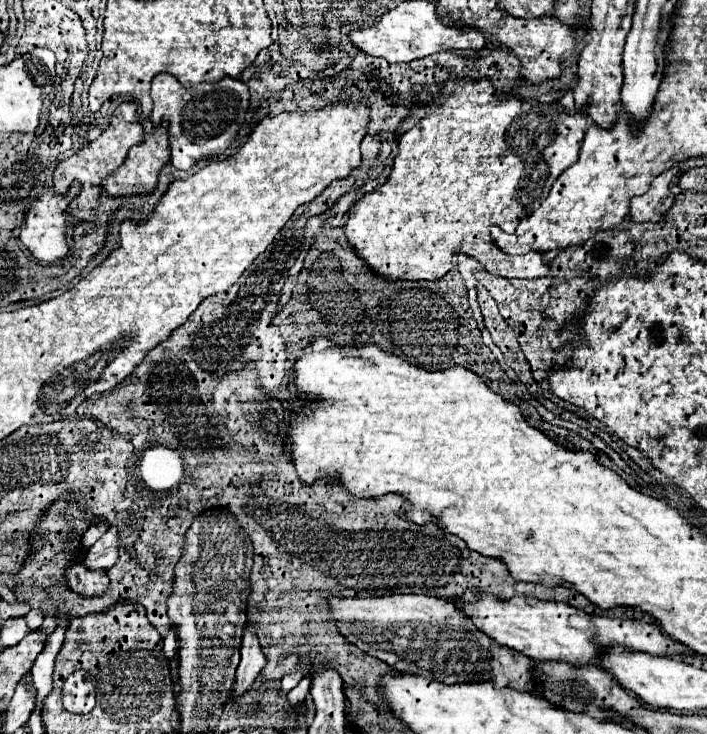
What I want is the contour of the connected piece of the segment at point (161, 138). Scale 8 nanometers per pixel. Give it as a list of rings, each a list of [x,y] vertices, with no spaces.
[[[161,123],[143,143],[129,149],[127,159],[115,173],[103,179],[103,189],[109,195],[147,193],[157,185],[161,167],[169,161],[167,123]]]

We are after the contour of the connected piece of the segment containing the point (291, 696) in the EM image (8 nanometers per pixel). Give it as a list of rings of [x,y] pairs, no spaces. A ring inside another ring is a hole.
[[[305,676],[302,680],[287,694],[287,702],[290,707],[294,707],[297,703],[305,700],[306,695],[311,688],[310,676]]]

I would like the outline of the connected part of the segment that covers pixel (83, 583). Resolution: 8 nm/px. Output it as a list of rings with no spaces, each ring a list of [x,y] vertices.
[[[77,541],[77,547],[73,551],[67,551],[65,555],[67,555],[67,561],[69,561],[69,565],[65,569],[65,579],[67,579],[67,583],[69,583],[69,587],[73,591],[77,591],[79,595],[93,597],[93,595],[101,595],[103,591],[109,589],[107,573],[91,573],[91,569],[83,569],[83,559],[79,559],[79,555],[81,555],[81,541]]]

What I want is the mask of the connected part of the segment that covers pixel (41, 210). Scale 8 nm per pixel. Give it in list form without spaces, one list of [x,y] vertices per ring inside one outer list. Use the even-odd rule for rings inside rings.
[[[47,191],[25,213],[19,239],[37,261],[57,261],[67,253],[65,209],[69,203],[71,193],[59,199],[59,195]],[[53,201],[61,201],[61,205],[65,207],[51,207]]]

